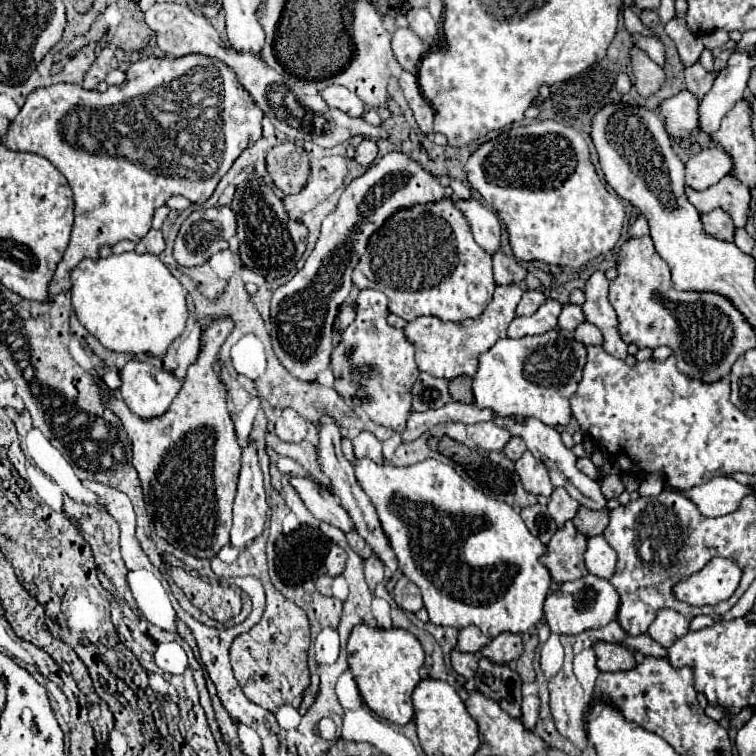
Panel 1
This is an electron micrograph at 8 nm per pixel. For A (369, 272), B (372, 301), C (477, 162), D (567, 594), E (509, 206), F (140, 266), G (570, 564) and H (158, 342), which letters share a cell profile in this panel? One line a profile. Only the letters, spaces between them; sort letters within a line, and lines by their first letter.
A
B
C E
D
F H
G

